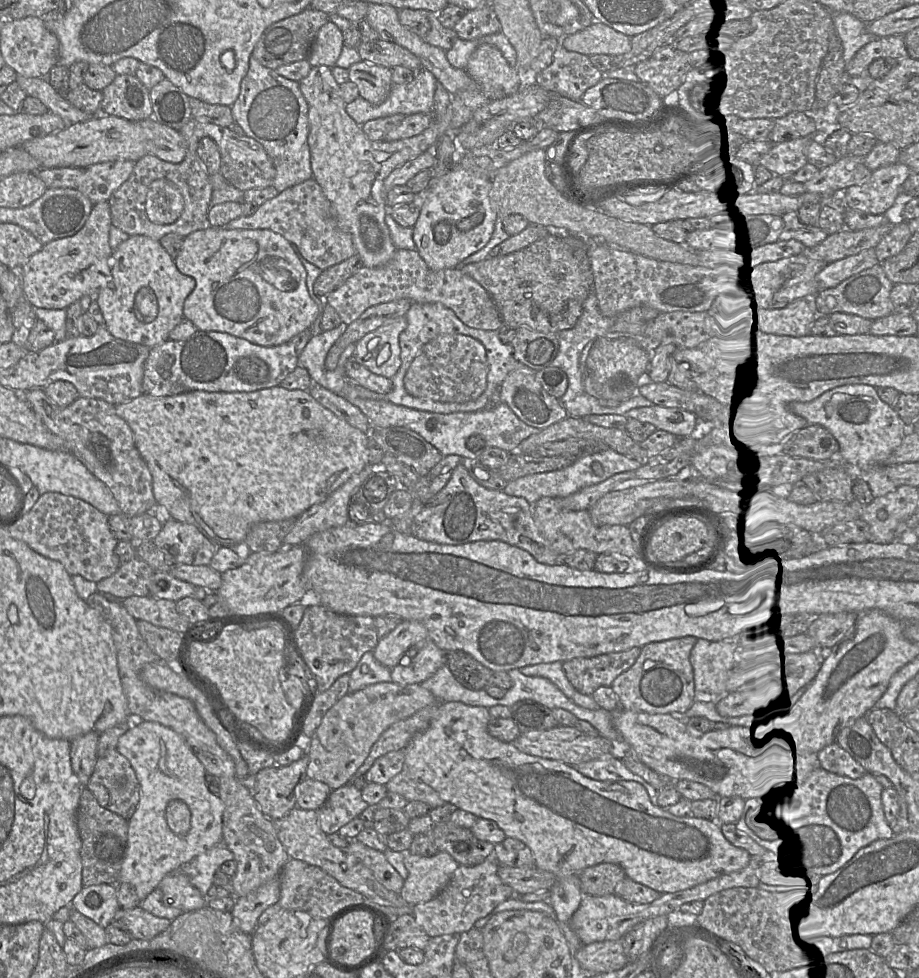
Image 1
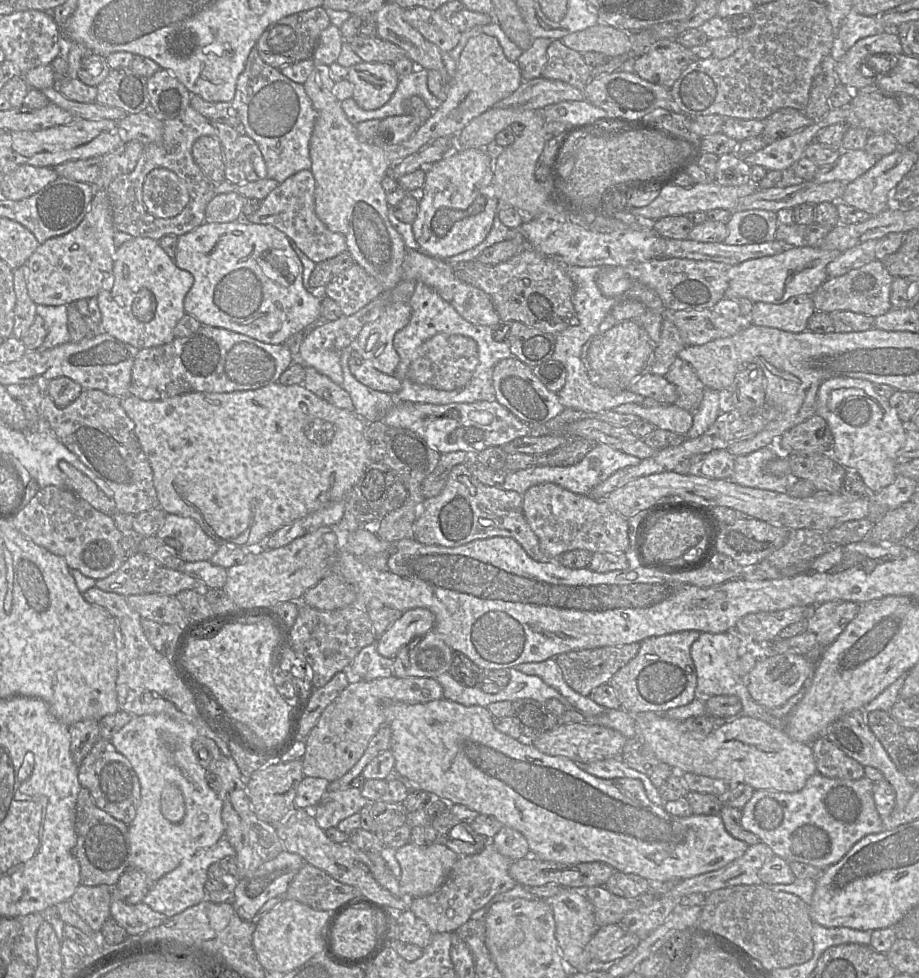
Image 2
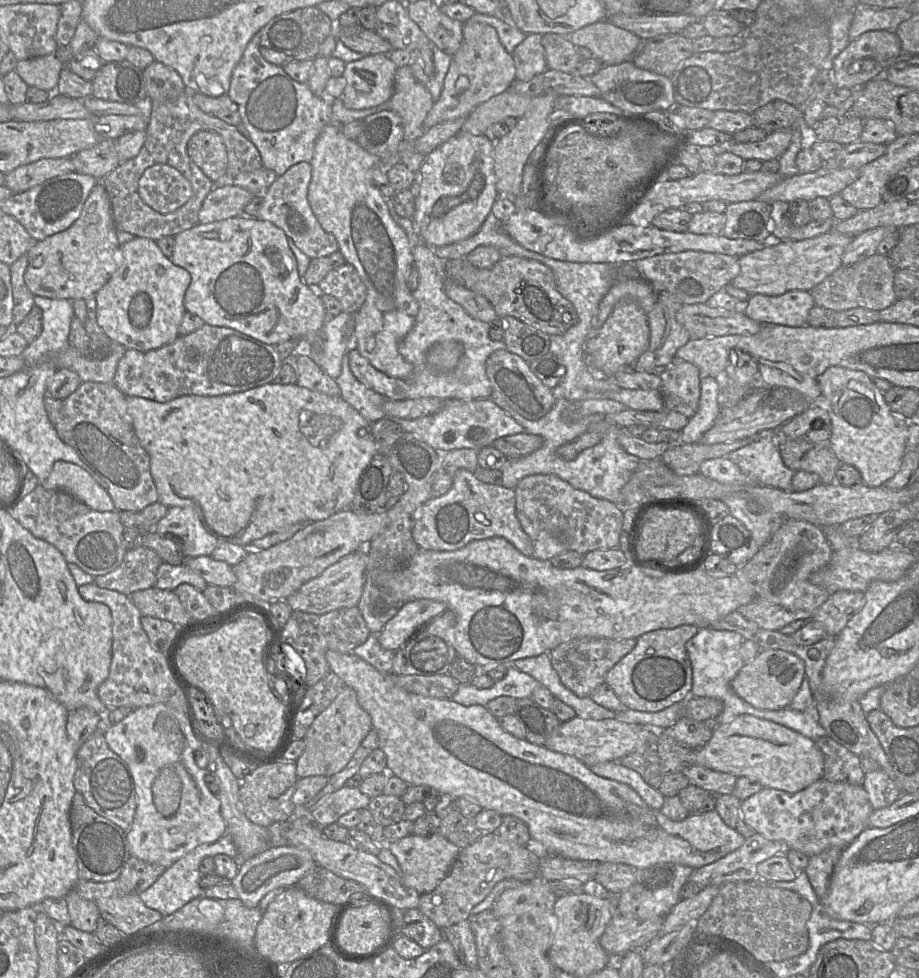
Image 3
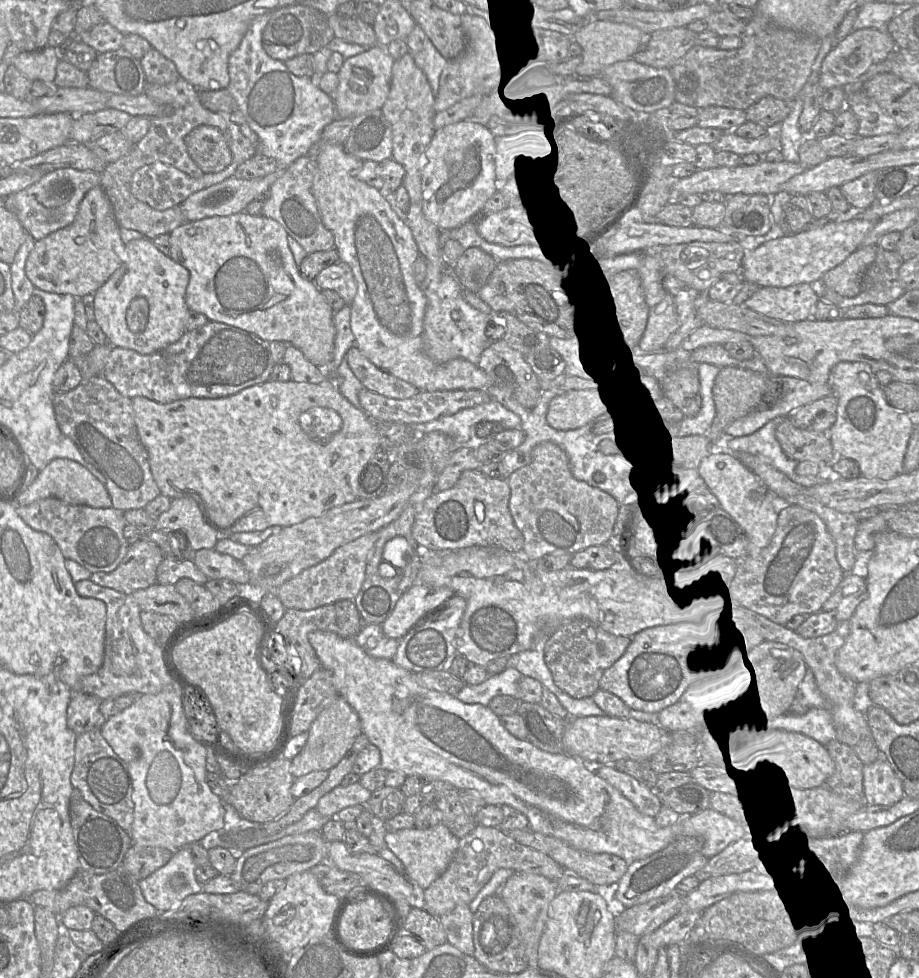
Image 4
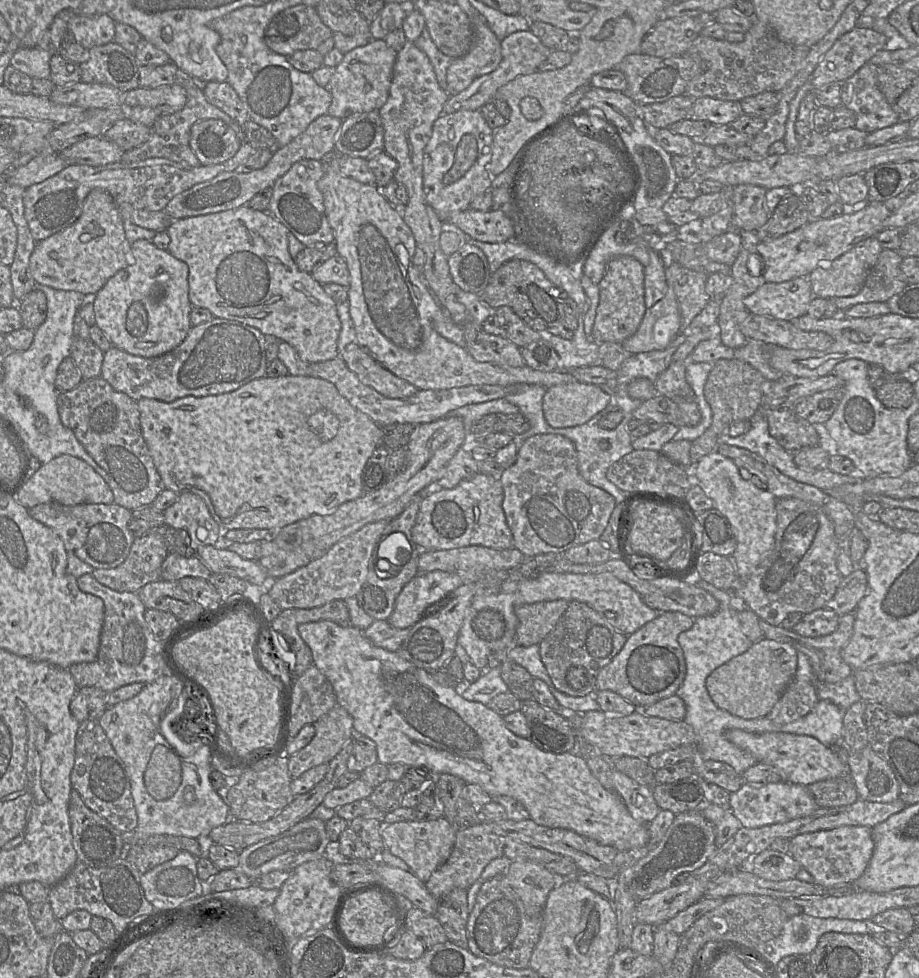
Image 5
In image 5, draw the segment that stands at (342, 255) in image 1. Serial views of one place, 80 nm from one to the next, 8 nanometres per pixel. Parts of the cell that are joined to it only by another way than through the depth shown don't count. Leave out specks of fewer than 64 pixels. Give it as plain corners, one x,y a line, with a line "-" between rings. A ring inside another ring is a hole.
302,159
294,163
272,186
268,212
305,247
317,247
334,242
334,233
325,214
323,196
318,189
318,181
323,174
323,161

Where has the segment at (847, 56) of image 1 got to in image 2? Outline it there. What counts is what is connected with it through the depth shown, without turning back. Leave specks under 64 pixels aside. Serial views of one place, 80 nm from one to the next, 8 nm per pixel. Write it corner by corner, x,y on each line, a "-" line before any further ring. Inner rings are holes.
851,10
834,38
831,55
838,61
858,40
884,31
880,16
865,16

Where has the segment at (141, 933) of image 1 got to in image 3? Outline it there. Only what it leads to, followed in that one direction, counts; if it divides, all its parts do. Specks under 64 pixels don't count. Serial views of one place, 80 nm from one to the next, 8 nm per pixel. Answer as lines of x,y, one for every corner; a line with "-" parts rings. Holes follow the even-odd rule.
118,879
110,882
78,880
74,890
81,897
93,901
99,908
100,916
126,935
136,934
163,917
159,911
147,907
139,894
123,892
119,887

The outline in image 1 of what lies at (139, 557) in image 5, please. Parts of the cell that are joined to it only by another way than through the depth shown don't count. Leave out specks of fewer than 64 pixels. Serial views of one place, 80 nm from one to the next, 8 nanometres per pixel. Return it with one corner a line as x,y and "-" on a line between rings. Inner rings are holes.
135,557
121,564
110,577
96,583
97,591
107,598
122,599
131,596
149,596
149,583
154,570

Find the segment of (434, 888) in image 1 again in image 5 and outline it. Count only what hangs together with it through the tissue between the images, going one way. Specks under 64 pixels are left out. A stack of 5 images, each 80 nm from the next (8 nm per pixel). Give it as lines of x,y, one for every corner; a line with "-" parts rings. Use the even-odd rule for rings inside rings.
444,816
430,821
382,822
380,827
385,848
401,858
410,867
411,872
424,883
449,858
457,831

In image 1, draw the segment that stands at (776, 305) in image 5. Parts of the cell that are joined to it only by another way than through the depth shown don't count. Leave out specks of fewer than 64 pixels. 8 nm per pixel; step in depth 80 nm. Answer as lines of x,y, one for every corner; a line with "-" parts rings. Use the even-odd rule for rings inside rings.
799,298
778,309
755,309
753,327
792,337
809,334
817,312
810,299

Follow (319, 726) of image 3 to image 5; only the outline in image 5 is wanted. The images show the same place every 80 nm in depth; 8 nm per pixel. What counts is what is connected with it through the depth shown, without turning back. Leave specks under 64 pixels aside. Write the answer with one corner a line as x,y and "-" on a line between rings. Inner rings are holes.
338,704
321,716
313,725
315,727
315,735
312,740
304,748
288,758
288,770
293,779
298,778
315,766
329,764
354,734
351,715

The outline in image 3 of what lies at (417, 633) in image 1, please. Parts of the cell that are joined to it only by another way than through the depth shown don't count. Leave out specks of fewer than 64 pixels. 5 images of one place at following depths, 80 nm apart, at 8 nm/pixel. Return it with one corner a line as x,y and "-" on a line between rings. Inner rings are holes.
419,599
402,604
397,614
390,619
378,634
382,648
396,651
417,630
447,609
445,603

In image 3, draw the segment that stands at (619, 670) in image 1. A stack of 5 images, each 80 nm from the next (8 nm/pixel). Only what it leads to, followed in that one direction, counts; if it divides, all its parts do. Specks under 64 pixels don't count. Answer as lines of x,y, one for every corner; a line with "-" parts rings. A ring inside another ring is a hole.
608,638
574,639
549,652
553,668
562,684
580,698
590,697
595,689
605,684
607,673
636,645
637,639

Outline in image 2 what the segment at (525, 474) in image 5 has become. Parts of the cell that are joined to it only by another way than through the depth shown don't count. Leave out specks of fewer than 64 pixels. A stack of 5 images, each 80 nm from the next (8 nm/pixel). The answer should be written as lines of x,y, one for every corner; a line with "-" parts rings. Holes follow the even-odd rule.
542,483
530,487
523,494
522,507
541,550
550,560
572,550
625,553
630,549
627,519
611,510
604,501
575,494
553,483

